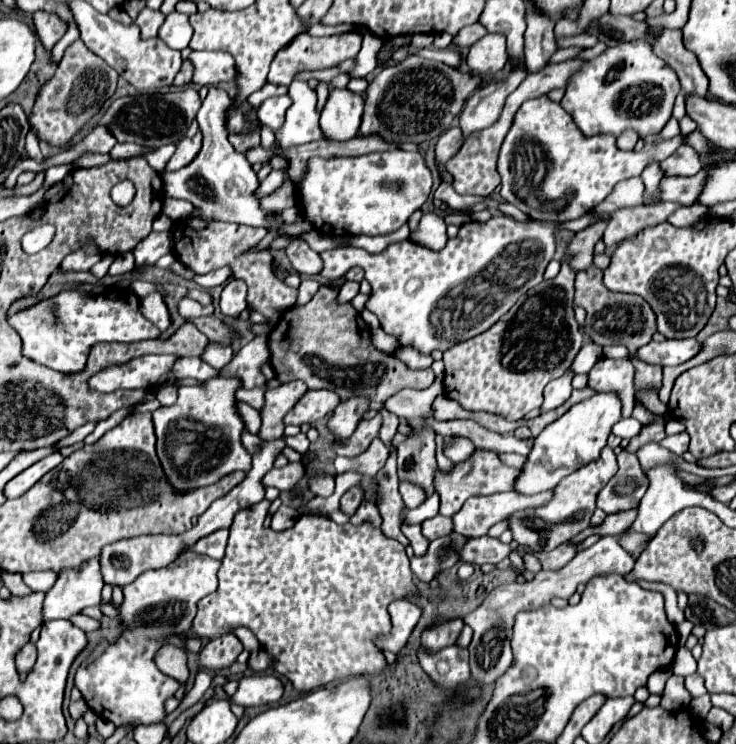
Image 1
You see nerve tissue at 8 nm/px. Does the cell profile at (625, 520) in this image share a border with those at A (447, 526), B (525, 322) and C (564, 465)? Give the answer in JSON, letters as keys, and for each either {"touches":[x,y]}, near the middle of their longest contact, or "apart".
{"A":"apart","B":"apart","C":"apart"}

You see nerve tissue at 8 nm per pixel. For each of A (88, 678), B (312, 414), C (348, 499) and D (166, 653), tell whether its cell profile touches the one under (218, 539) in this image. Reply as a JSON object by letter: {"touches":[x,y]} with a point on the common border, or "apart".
{"A":{"touches":[204,554]},"B":"apart","C":"apart","D":"apart"}

